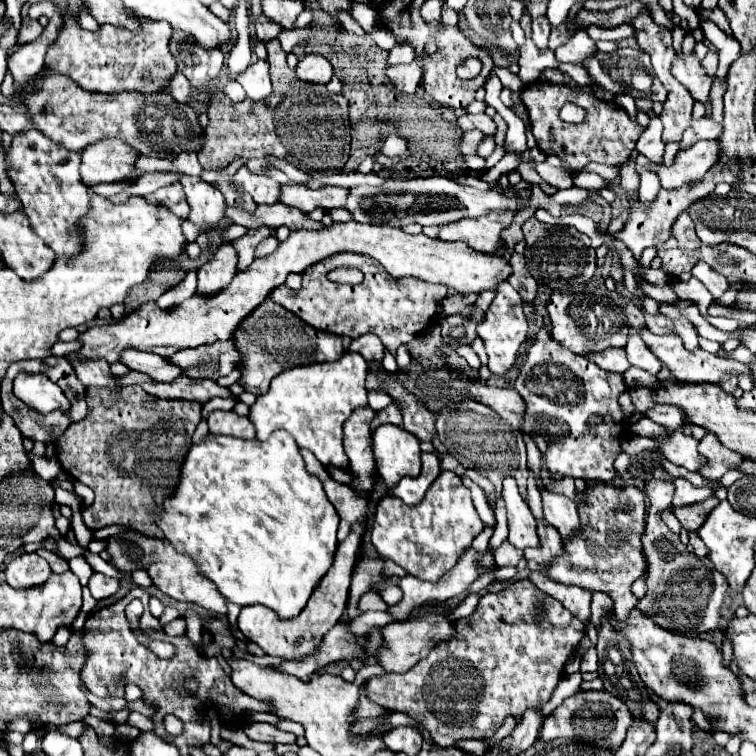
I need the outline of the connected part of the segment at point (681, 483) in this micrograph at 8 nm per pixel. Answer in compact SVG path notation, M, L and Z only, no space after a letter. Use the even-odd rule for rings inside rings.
M674 479L674 485L676 485L676 493L674 493L674 505L676 507L692 505L692 503L704 501L704 499L714 495L712 487L694 487L686 479Z

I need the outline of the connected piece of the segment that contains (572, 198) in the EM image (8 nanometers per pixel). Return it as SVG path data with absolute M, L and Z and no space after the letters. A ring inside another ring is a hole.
M572 187L572 189L568 189L568 191L558 191L554 197L552 197L552 201L556 201L556 203L572 203L572 205L580 205L586 197L588 197L588 189L578 189L578 187Z

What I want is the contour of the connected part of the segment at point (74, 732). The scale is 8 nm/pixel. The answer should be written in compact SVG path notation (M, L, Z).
M72 722L67 725L57 726L58 731L64 733L72 738L78 738L86 728L84 722Z

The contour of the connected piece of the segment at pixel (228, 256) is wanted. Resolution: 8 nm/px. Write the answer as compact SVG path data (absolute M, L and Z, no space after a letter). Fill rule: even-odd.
M222 243L210 261L206 261L198 269L198 291L212 295L218 293L224 285L228 285L236 273L238 253L234 253L232 243Z

